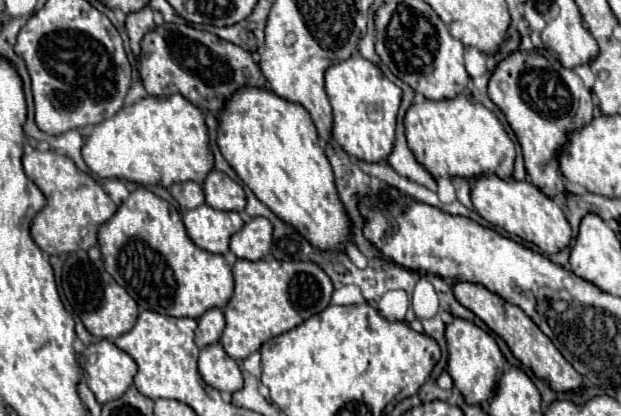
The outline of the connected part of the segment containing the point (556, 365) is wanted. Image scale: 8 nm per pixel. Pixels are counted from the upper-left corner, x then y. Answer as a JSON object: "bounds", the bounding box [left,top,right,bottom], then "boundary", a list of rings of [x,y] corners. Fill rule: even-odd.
{"bounds":[452,279,582,391],"boundary":[[[454,279],[452,281],[452,291],[454,291],[454,297],[464,307],[468,307],[474,315],[478,315],[494,333],[498,333],[508,343],[510,351],[514,353],[514,357],[524,367],[532,369],[532,373],[538,379],[546,379],[554,391],[572,391],[572,389],[582,387],[580,373],[562,357],[562,353],[554,347],[554,343],[538,329],[538,325],[520,307],[508,303],[506,299],[502,299],[500,295],[488,291],[480,283],[468,283],[468,281]]]}

